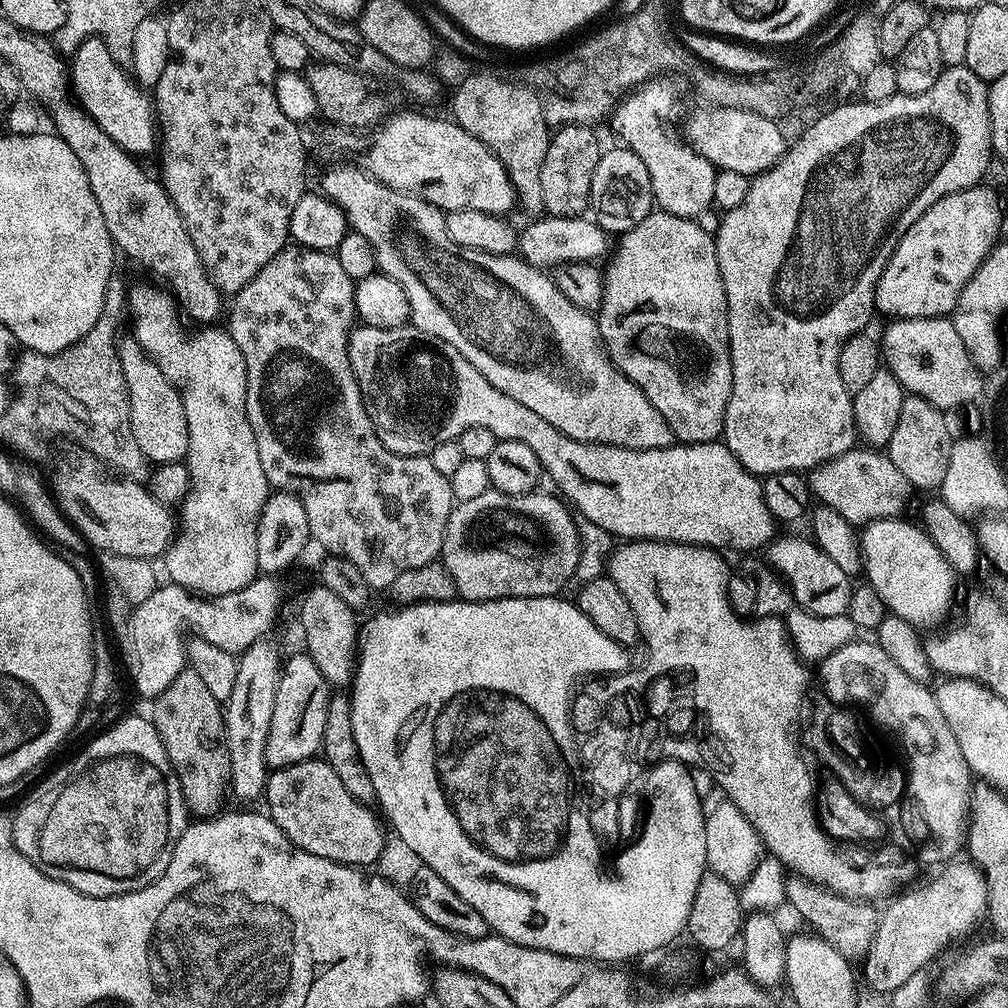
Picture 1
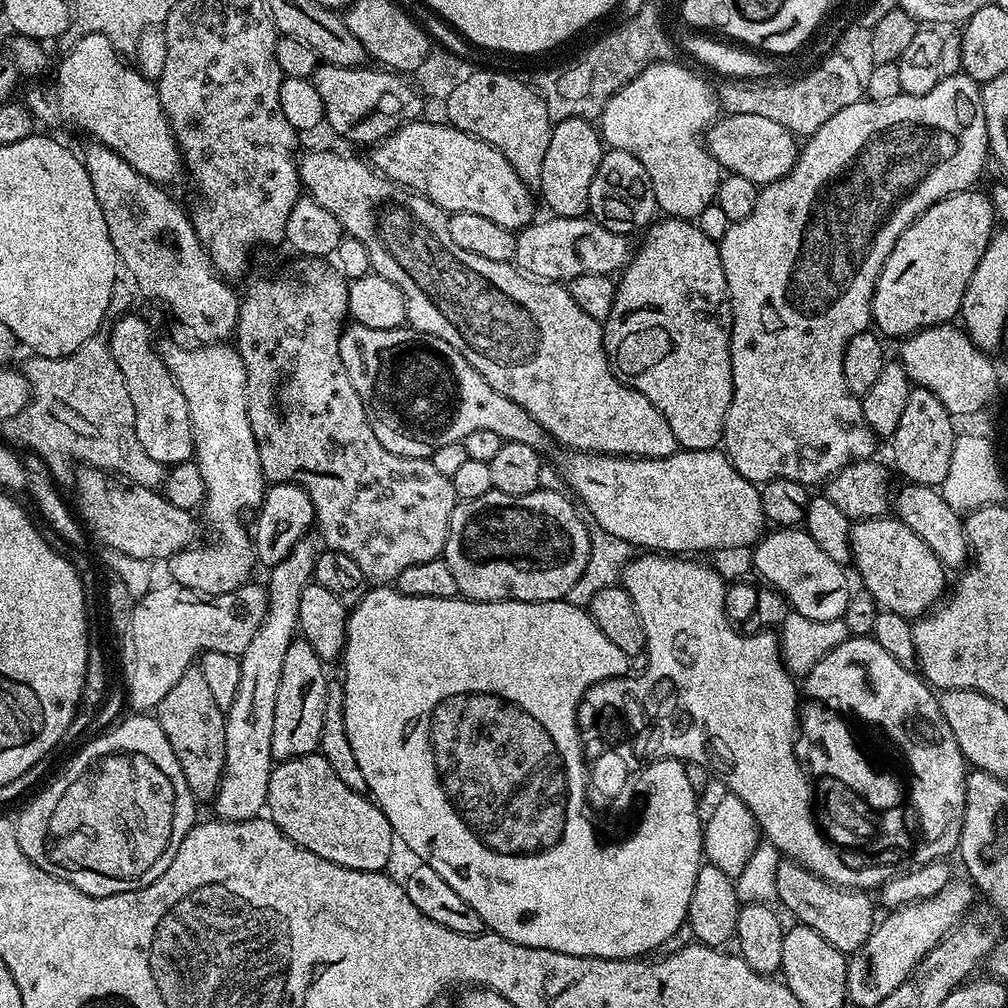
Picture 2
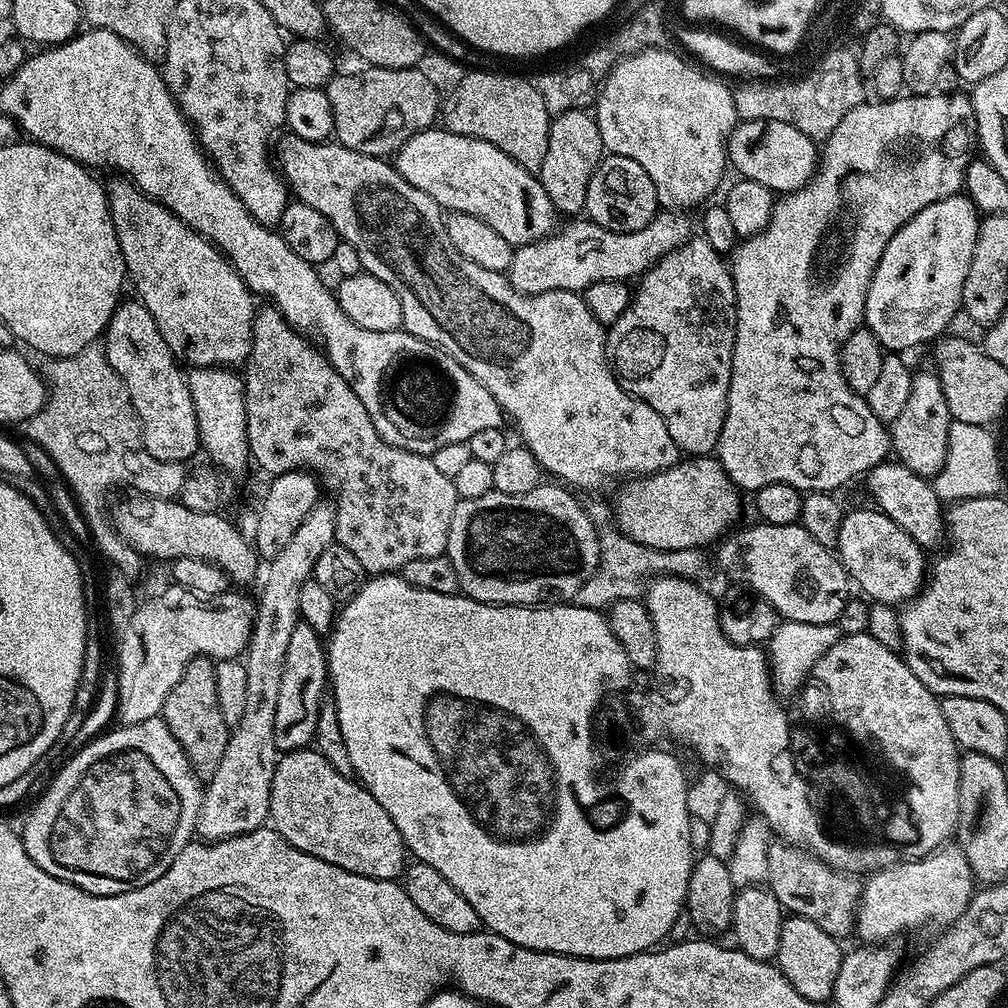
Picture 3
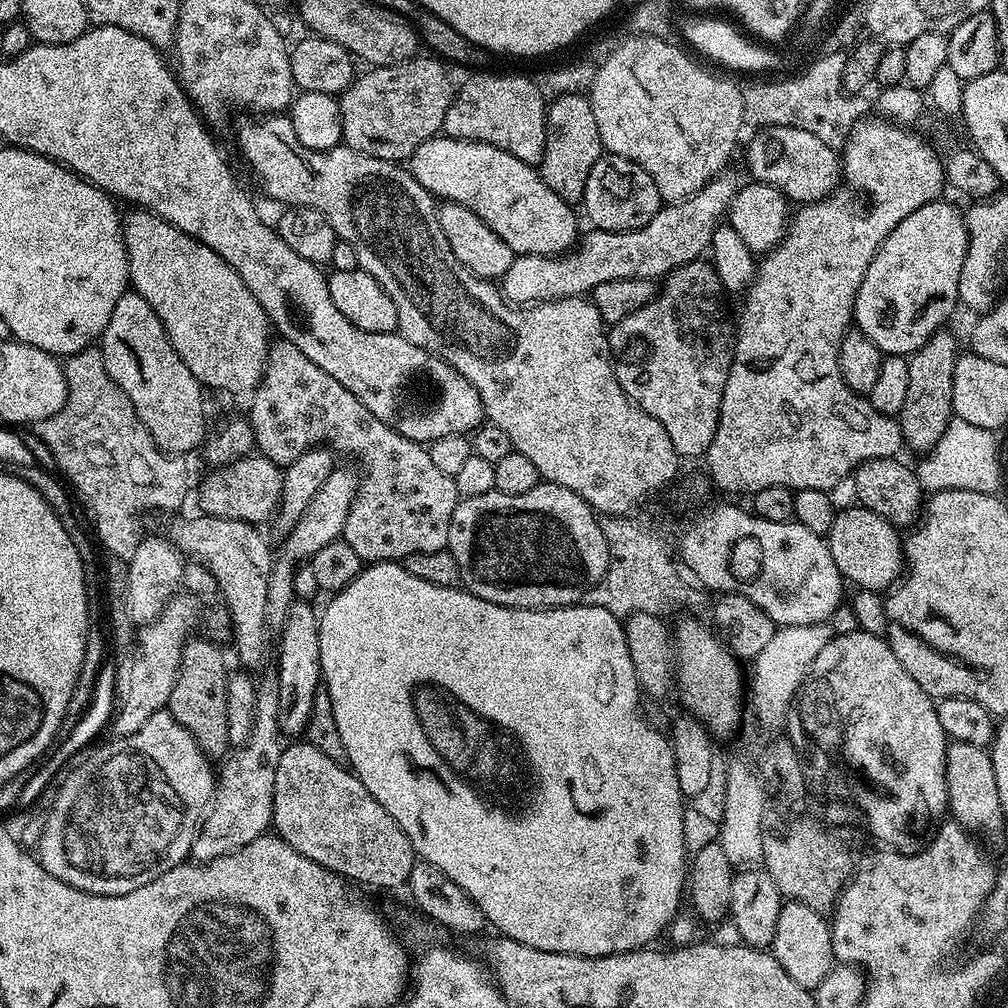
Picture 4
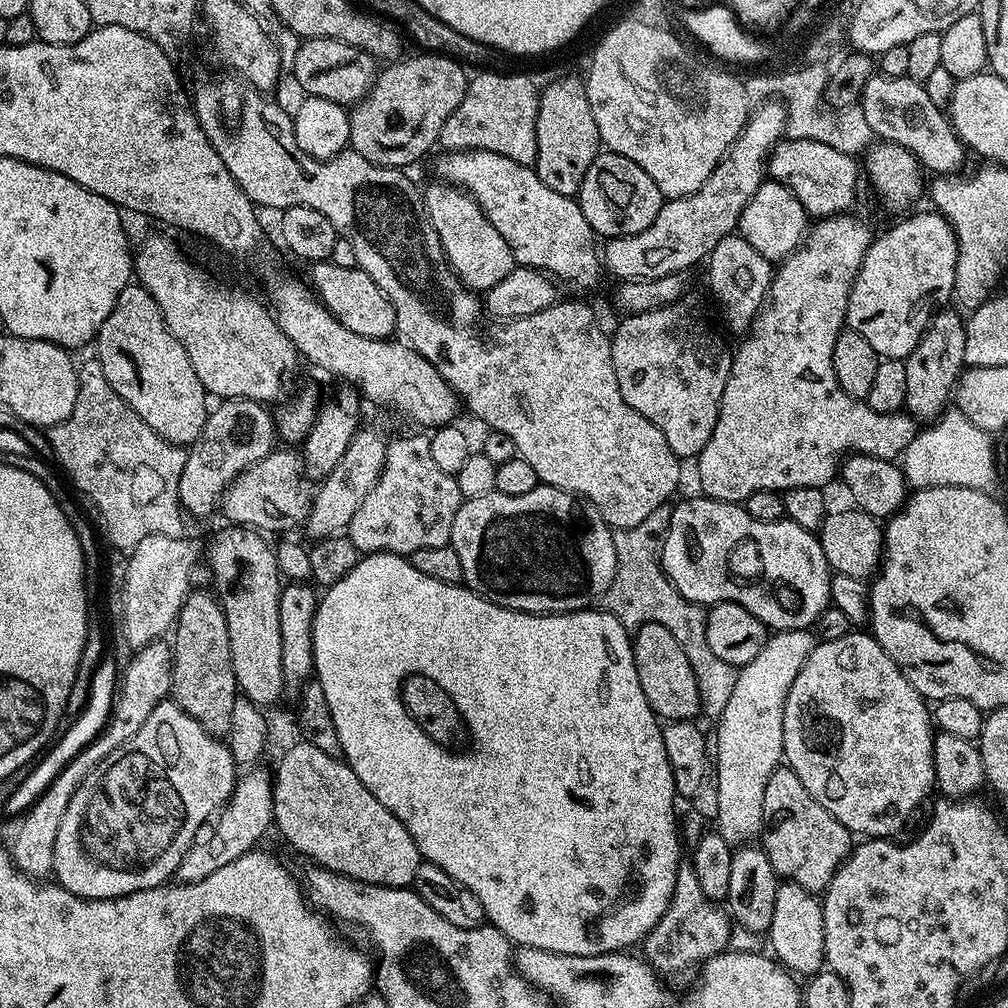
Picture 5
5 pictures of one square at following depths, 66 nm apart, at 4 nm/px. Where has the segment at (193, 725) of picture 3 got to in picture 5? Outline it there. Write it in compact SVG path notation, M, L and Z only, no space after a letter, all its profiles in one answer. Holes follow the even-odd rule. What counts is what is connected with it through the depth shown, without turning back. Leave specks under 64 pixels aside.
M196 590L180 607L180 615L174 625L176 637L170 640L172 653L171 699L190 718L197 720L211 736L227 737L230 730L230 714L238 695L234 666L230 654L230 638L226 630L226 618L215 595L207 596L204 590Z

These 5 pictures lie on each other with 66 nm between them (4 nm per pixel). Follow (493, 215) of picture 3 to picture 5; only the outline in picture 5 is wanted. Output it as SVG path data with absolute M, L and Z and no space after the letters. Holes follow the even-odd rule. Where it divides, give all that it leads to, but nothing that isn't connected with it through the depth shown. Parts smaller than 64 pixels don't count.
M474 150L445 151L440 155L444 156L436 160L436 172L440 175L437 177L478 202L482 214L490 218L490 226L506 238L517 265L539 268L557 281L565 280L576 288L592 288L599 282L602 256L598 244L596 248L598 237L573 197L550 190L550 186L538 178L535 167L502 158L502 154Z

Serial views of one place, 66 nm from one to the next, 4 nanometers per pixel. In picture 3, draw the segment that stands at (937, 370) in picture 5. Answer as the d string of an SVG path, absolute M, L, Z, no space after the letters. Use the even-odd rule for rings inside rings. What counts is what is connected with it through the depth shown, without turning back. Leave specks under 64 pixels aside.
M913 371L910 395L904 408L890 425L892 452L899 463L906 465L914 474L934 478L942 470L950 442L950 426L954 423L942 382L935 371Z

